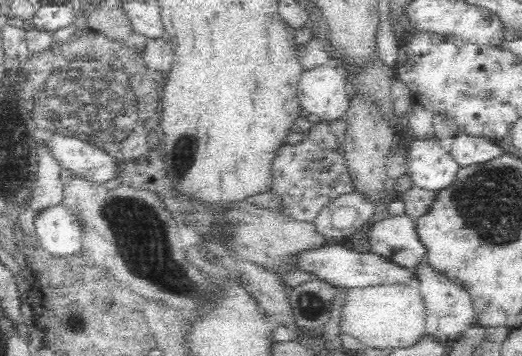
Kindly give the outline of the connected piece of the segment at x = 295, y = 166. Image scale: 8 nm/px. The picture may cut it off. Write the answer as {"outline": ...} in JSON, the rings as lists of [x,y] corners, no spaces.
{"outline":[[[313,120],[311,123],[304,124],[303,133],[300,136],[295,137],[278,151],[273,163],[274,188],[271,192],[282,197],[285,204],[281,210],[283,214],[291,215],[298,221],[314,222],[322,208],[326,207],[330,201],[334,201],[340,195],[356,191],[354,190],[354,182],[350,179],[349,171],[345,166],[343,154],[337,152],[340,142],[341,139],[332,134],[325,123]]]}

